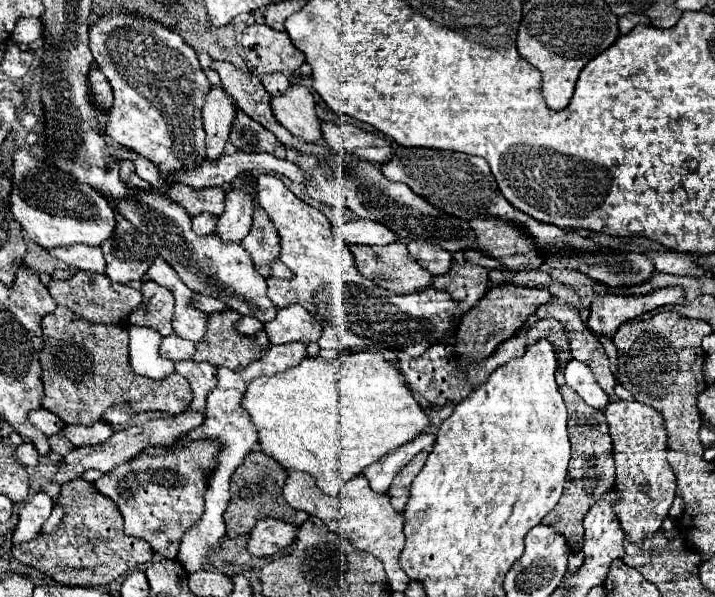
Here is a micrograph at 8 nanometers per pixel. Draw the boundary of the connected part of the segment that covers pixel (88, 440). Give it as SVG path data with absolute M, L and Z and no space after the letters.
M96 422L92 426L84 424L64 424L64 436L78 448L78 446L96 446L106 442L112 436L112 426L106 422Z

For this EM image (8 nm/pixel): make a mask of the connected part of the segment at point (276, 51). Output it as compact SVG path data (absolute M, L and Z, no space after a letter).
M266 24L246 26L242 32L242 48L258 74L282 72L290 76L304 64L304 54L292 46L288 32L272 30Z

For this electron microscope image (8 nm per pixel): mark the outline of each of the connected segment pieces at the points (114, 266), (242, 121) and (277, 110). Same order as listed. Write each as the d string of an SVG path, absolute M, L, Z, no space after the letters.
M118 218L112 236L104 240L100 248L106 258L106 276L120 284L144 278L158 256L148 234L130 224L126 218Z
M240 110L236 112L236 118L232 124L230 142L242 152L268 152L282 160L286 158L284 144L280 144L280 140L260 124L256 124L254 120L248 120L248 116L244 116L244 112Z
M294 84L284 94L270 98L274 118L292 134L304 142L316 142L322 138L320 120L314 110L312 94L306 86Z

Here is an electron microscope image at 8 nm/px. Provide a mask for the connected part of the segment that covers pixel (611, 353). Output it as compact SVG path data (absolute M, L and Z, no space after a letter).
M600 336L600 342L602 342L602 346L606 348L606 354L608 354L610 364L612 364L612 372L614 372L614 376L616 376L616 370L618 370L618 352L616 352L616 346L614 346L614 342L608 340L606 336Z

